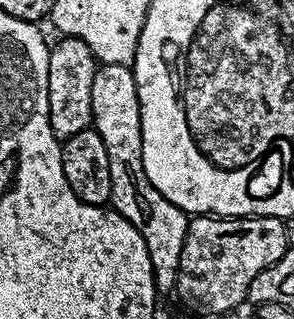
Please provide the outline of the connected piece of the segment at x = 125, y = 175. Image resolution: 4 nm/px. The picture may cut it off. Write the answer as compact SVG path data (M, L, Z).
M99 65L93 75L93 127L105 139L105 151L109 155L109 179L111 180L110 208L114 209L145 239L149 247L149 263L153 263L156 294L171 293L175 287L177 271L181 263L181 247L185 247L188 214L177 208L145 175L143 144L141 143L141 115L137 99L135 74L125 65Z

